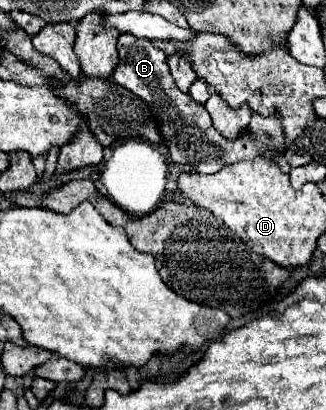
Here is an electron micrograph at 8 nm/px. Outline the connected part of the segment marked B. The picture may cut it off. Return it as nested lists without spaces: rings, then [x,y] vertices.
[[[131,33],[119,35],[117,49],[119,49],[119,65],[115,67],[113,81],[117,85],[123,85],[143,101],[147,101],[151,113],[159,123],[165,145],[171,151],[171,159],[175,163],[189,163],[191,169],[199,173],[215,173],[223,165],[237,163],[241,159],[255,159],[257,155],[265,155],[265,153],[269,155],[269,151],[275,149],[267,143],[267,137],[259,133],[259,129],[251,131],[257,137],[255,141],[247,137],[239,141],[227,141],[219,133],[209,133],[211,117],[205,105],[191,101],[191,95],[183,93],[175,85],[175,81],[171,81],[171,71],[167,69],[167,55],[161,49],[155,49],[151,39],[131,37]]]

